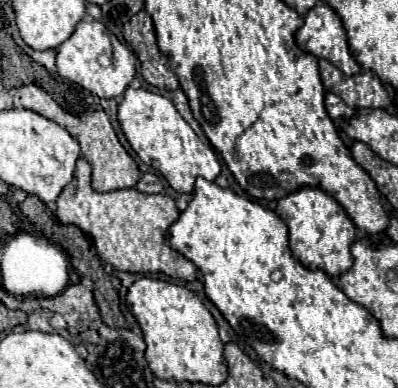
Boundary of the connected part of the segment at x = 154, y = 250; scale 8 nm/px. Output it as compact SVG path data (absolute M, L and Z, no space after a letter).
M78 158L72 182L56 200L56 216L62 224L74 224L86 236L92 236L98 256L116 270L138 274L164 272L166 276L184 282L196 278L198 268L180 252L172 250L164 238L168 226L180 216L170 196L142 194L136 188L100 194L90 186L90 164L84 158Z

